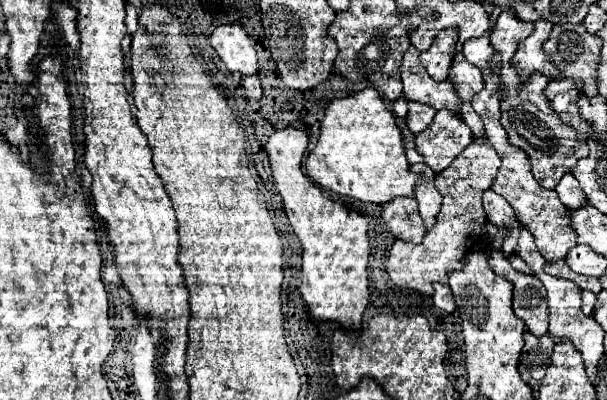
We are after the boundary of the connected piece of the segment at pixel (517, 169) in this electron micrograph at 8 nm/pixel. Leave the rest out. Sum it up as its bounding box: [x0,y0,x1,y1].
[463,32,577,264]

